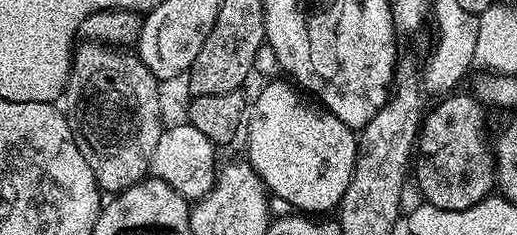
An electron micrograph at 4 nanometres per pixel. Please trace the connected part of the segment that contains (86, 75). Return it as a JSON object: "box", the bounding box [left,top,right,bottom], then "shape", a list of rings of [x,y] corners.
{"box":[63,39,163,195],"shape":[[[90,39],[81,44],[74,48],[73,60],[69,63],[69,78],[63,94],[63,112],[71,127],[75,147],[79,147],[83,159],[87,159],[91,175],[95,175],[97,188],[106,194],[116,195],[131,188],[149,173],[151,151],[155,151],[155,143],[159,143],[163,128],[161,101],[157,98],[159,81],[144,66],[136,52],[128,48],[102,45],[100,41]]]}

